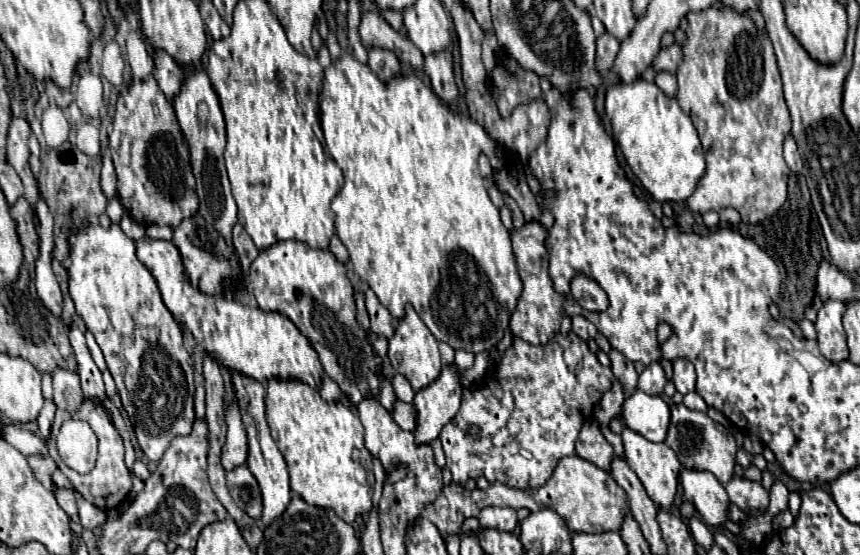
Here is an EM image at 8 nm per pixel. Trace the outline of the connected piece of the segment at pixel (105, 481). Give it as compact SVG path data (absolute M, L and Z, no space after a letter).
M91 399L83 401L81 409L79 409L77 413L73 413L71 417L73 417L73 419L87 421L87 423L91 425L91 429L95 431L95 435L97 435L97 439L99 439L99 457L97 457L97 465L95 465L89 473L79 475L77 471L69 469L69 467L61 461L61 457L59 457L59 453L57 453L57 447L55 447L55 439L57 439L57 433L59 433L59 429L61 429L61 423L67 421L67 411L61 411L61 409L57 409L55 421L53 421L53 427L51 427L49 457L57 463L57 467L63 471L63 475L69 479L69 483L73 485L73 489L75 489L77 493L81 493L89 503L93 503L93 505L99 507L99 509L117 509L117 507L125 501L125 497L127 497L127 493L131 491L131 485L133 485L133 483L131 483L129 469L125 467L125 461L123 461L125 449L123 449L121 437L119 437L117 429L113 427L113 423L111 423L109 415L107 415L107 411L105 411L99 403L95 403L95 401L91 401Z

